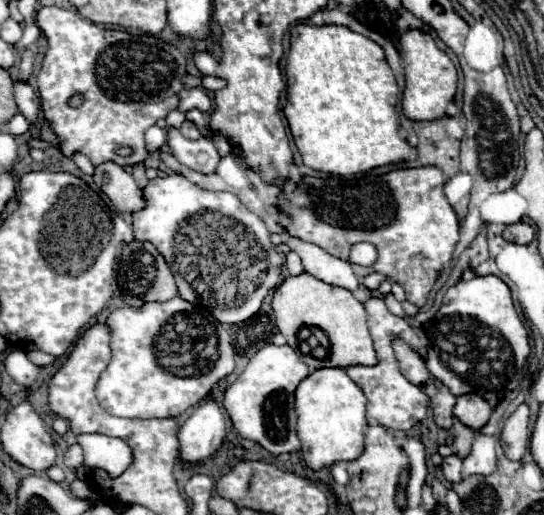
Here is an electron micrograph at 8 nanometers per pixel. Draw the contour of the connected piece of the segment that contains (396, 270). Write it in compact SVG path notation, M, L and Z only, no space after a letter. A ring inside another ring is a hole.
M418 167L418 169L394 169L384 175L350 175L344 177L344 181L338 187L332 187L330 179L318 179L318 177L302 177L294 191L282 189L278 195L278 209L288 219L284 231L292 237L298 237L302 241L314 243L322 247L326 253L338 259L348 259L350 247L360 241L368 241L376 245L378 259L370 267L354 265L354 273L362 279L372 271L384 273L390 279L398 281L406 293L406 299L419 309L423 307L428 299L430 289L440 275L440 271L450 265L452 251L458 243L458 217L448 203L444 195L444 175L438 167Z

